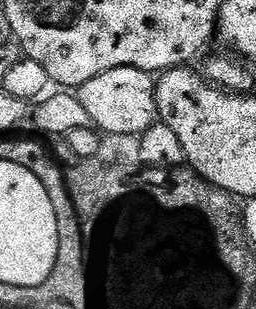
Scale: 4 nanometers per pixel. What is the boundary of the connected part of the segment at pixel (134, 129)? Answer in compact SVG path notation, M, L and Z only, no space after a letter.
M136 68L105 70L105 74L97 74L97 78L89 78L89 82L82 84L77 89L77 95L92 125L100 133L138 138L145 130L149 130L151 124L156 123L155 80L152 73Z

